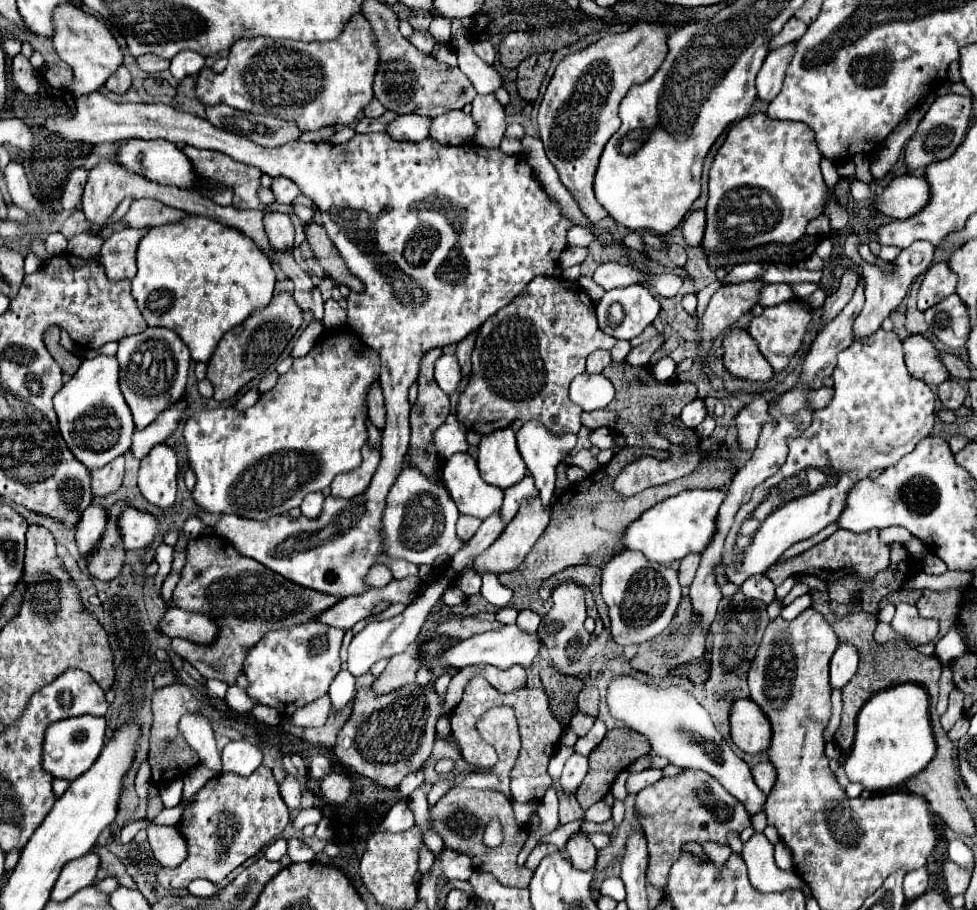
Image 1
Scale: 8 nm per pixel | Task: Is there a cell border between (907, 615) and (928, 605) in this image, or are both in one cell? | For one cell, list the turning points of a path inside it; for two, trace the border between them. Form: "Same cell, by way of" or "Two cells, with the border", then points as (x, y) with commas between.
Two cells, with the border (916, 605), (919, 614), (923, 618), (937, 619), (939, 621), (940, 628), (938, 631), (938, 637)

